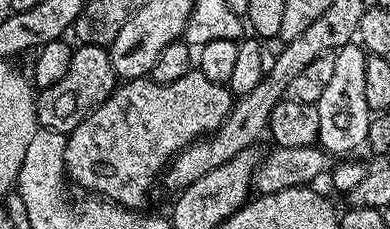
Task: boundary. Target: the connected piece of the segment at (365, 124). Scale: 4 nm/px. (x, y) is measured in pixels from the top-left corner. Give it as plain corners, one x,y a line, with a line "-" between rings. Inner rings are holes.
357,42
338,48
335,53
335,75
316,102
319,110
319,144
330,154
353,154
357,147
365,144
371,119
367,98
363,98
366,55
364,47

